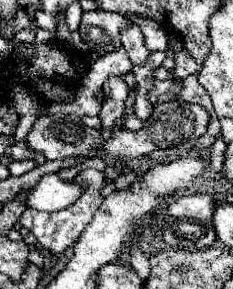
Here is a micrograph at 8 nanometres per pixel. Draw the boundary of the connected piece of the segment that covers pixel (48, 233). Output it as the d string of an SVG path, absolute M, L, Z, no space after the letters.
M86 168L82 170L74 180L82 180L86 184L86 192L82 192L82 196L70 206L70 208L64 208L64 210L58 210L58 212L38 212L34 208L26 208L20 216L20 224L22 228L26 228L28 232L32 232L40 246L50 250L52 254L62 254L64 250L68 250L74 240L80 236L80 232L84 230L84 226L92 220L96 208L102 204L102 188L104 188L104 174L100 170L94 170L94 168Z

